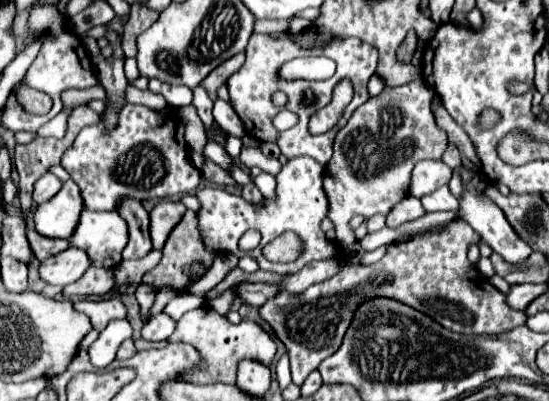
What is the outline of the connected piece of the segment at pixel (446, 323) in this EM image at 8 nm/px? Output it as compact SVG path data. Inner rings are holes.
M454 219L438 235L424 235L414 241L390 245L388 253L374 265L344 265L332 279L308 287L306 293L292 295L282 291L260 305L260 317L286 345L292 381L302 385L326 357L340 349L356 305L368 295L390 295L392 299L430 315L442 327L464 335L502 335L514 327L526 325L526 311L512 309L506 303L506 295L472 267L466 257L470 243L478 243L476 231L472 231L462 219ZM462 275L466 277L462 279Z

